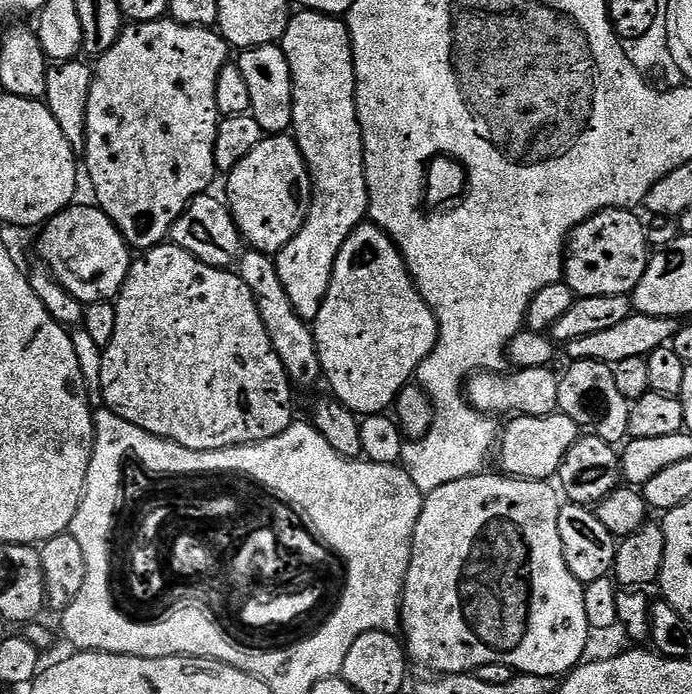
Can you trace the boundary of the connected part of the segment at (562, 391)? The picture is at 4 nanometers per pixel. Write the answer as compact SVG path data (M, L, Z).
M574 360L567 366L569 368L559 377L559 411L574 418L581 429L591 430L595 435L601 436L607 444L619 445L628 436L630 401L622 398L622 393L614 382L612 365L603 364L601 360Z

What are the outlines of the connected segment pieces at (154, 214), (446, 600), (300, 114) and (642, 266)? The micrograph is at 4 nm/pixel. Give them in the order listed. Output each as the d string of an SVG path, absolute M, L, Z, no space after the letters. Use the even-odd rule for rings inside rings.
M171 18L158 20L146 20L132 22L120 33L118 42L110 46L105 56L95 61L92 73L92 85L90 86L90 98L86 110L86 142L82 153L82 164L88 167L88 176L92 179L92 188L96 191L95 203L112 219L114 226L124 236L124 240L136 250L147 250L158 244L165 243L171 237L174 222L187 210L189 202L196 196L205 195L212 184L212 179L218 176L216 163L214 162L214 138L218 134L218 126L221 122L221 114L218 110L218 98L216 97L216 83L218 74L230 62L230 45L219 31L212 28L199 28L198 26L186 26L179 24Z
M481 474L462 478L458 482L446 482L446 486L431 489L424 497L422 514L418 514L418 526L414 526L412 557L406 574L404 592L400 596L400 627L406 651L413 661L425 664L432 674L475 673L490 662L502 662L510 666L513 673L525 676L563 677L585 659L590 629L586 622L586 598L584 585L566 566L566 554L562 554L562 534L558 534L558 514L562 507L562 496L551 483L543 480L520 480L517 476Z
M300 10L289 19L282 47L286 62L290 62L292 79L292 126L296 144L312 175L312 205L306 222L274 259L278 278L290 297L290 306L302 319L314 322L322 302L330 290L334 262L350 234L360 224L365 223L368 214L368 187L364 169L364 139L360 129L360 119L356 109L356 75L354 74L354 54L348 25L339 16L328 16L325 12Z
M608 208L604 212L595 212L586 222L578 225L569 236L564 254L563 283L571 286L577 297L605 296L618 294L628 296L638 286L642 274L648 269L650 251L648 236L644 233L644 224L636 217L635 211L626 208Z

